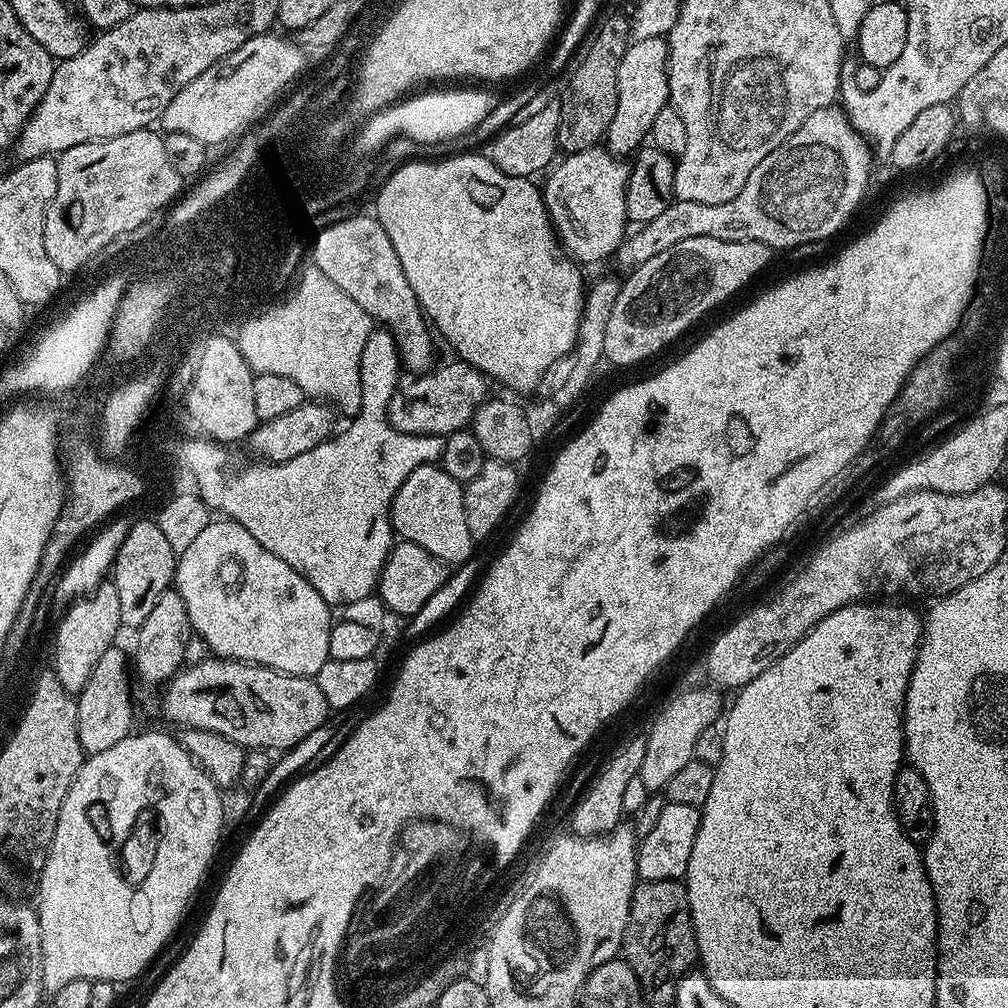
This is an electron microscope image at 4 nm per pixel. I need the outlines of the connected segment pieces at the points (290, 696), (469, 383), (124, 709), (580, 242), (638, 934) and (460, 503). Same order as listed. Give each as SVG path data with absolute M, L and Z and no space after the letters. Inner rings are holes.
M223 658L207 659L198 661L193 668L185 667L183 670L177 672L163 689L163 692L165 692L164 697L160 700L160 712L170 723L180 724L179 727L181 729L197 728L198 730L210 730L214 734L222 734L228 740L234 741L234 743L239 744L245 750L264 750L260 748L280 748L279 750L287 750L293 748L298 742L302 742L302 738L306 738L306 734L314 734L314 730L318 730L318 726L322 726L330 715L326 698L322 694L322 690L318 690L315 679L307 676L287 676L284 672L276 672L272 668L261 668L259 664L246 664L242 660L225 660Z
M453 359L453 364L433 367L427 374L417 375L396 391L388 403L388 421L398 430L415 436L448 436L467 429L477 408L489 399L490 381L474 366ZM408 384L408 385L407 385Z
M113 646L98 658L98 666L90 674L90 682L78 694L76 725L78 738L85 753L91 754L110 750L117 742L122 742L133 731L132 728L132 688L128 685L130 660L124 657L120 646Z
M604 146L587 148L581 152L569 152L563 159L547 173L549 176L544 188L542 184L542 199L564 251L581 265L588 264L591 260L604 260L607 256L608 259L615 257L616 249L626 239L624 227L629 227L630 224L626 214L629 165L621 157L613 156Z
M645 880L637 883L628 925L624 931L622 958L634 970L641 993L656 1004L671 1005L676 998L676 983L697 963L696 931L692 925L688 891L678 880Z
M429 462L418 466L402 482L398 494L392 499L392 530L400 540L409 540L422 550L430 550L448 566L459 566L473 559L474 541L470 526L466 526L466 506L464 505L465 485L458 483L439 463Z

